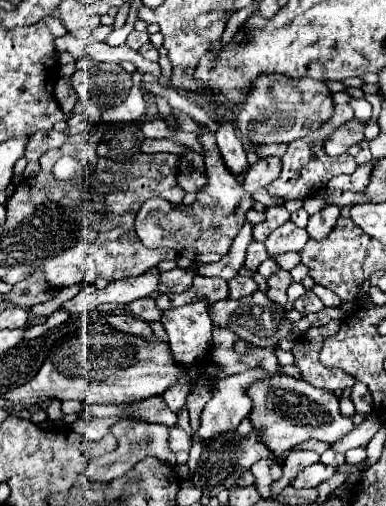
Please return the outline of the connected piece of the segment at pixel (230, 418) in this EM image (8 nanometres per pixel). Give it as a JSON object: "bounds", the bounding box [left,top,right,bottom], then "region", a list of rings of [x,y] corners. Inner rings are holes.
{"bounds":[197,368,267,442],"region":[[[255,368],[215,384],[213,398],[201,412],[201,428],[197,432],[201,442],[211,442],[221,434],[237,430],[241,420],[251,410],[251,400],[247,400],[243,388],[255,380],[263,380],[263,376],[267,376],[263,368]]]}

